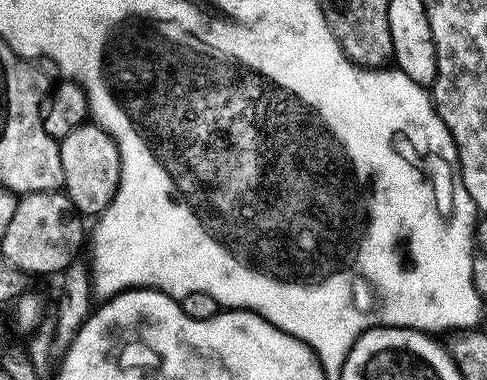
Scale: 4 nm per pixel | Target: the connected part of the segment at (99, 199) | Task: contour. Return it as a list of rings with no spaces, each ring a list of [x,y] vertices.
[[[88,121],[62,139],[59,143],[59,152],[63,170],[62,190],[73,201],[80,215],[84,217],[102,215],[119,191],[121,157],[115,138],[104,127]]]

